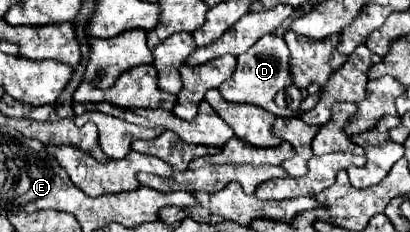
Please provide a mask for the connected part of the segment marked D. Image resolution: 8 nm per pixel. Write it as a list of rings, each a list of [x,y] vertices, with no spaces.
[[[267,34],[263,38],[259,38],[259,42],[255,42],[251,46],[251,50],[243,52],[237,58],[237,70],[235,74],[223,82],[219,86],[219,92],[223,94],[225,100],[229,102],[239,102],[239,104],[255,104],[255,106],[263,106],[263,110],[273,112],[275,116],[283,116],[283,118],[293,118],[293,116],[301,116],[301,110],[291,110],[291,108],[279,108],[275,104],[275,96],[277,92],[285,90],[287,86],[291,86],[291,66],[289,66],[289,48],[285,44],[285,40],[281,36],[275,34]]]

